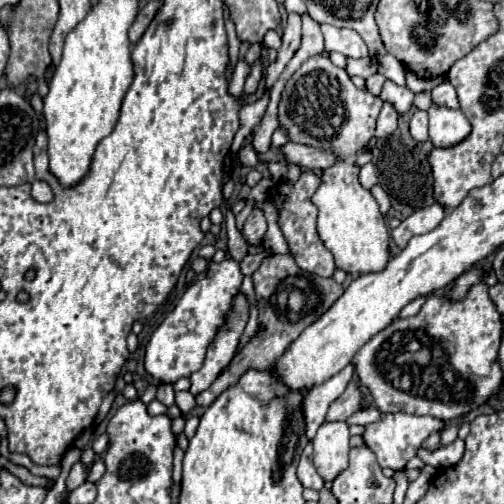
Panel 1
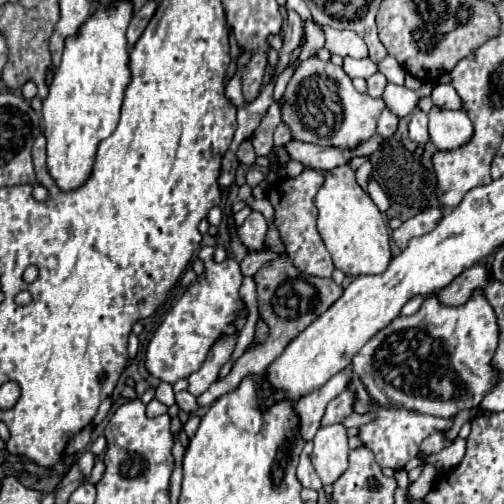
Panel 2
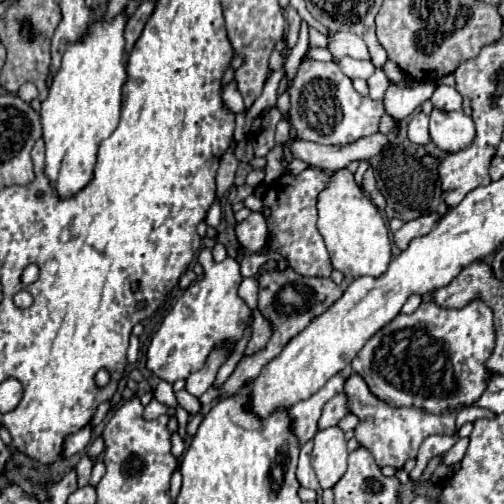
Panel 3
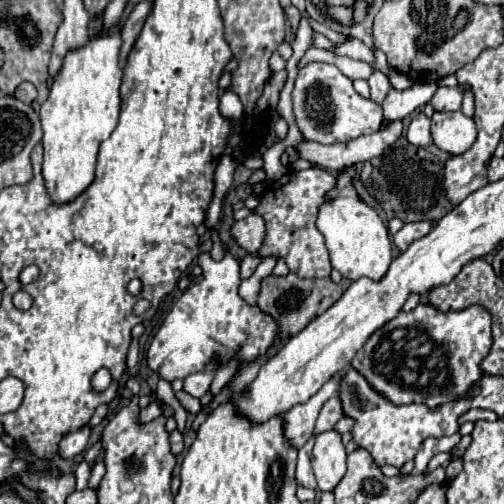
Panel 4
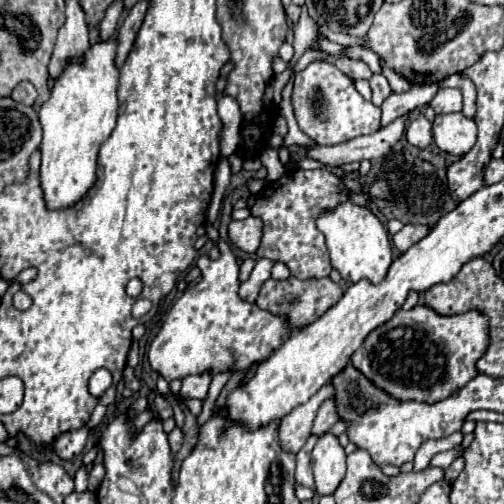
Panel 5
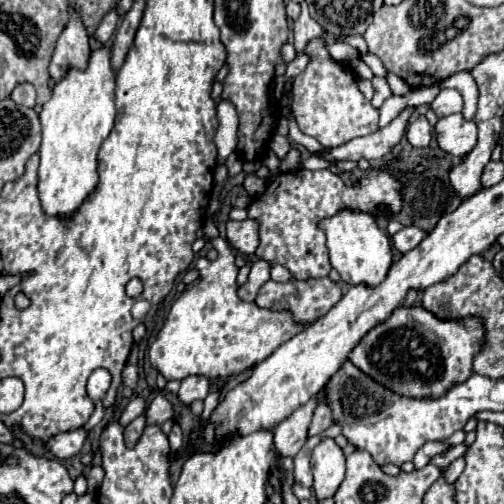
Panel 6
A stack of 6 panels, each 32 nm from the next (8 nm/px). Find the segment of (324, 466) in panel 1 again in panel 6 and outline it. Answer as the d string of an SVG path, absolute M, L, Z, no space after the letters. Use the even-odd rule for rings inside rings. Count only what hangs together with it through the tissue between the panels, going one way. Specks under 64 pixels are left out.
M324 438L312 450L314 494L318 500L334 496L346 472L346 456L334 438Z

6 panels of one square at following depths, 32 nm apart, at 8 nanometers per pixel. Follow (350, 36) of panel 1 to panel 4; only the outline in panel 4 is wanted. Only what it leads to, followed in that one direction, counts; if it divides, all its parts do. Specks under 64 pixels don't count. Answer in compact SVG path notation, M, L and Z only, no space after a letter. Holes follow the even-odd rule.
M346 34L346 40L344 42L334 44L334 54L336 56L350 56L350 58L364 60L368 64L374 64L374 56L372 56L370 48L362 40L358 40L358 38L350 36L350 34Z

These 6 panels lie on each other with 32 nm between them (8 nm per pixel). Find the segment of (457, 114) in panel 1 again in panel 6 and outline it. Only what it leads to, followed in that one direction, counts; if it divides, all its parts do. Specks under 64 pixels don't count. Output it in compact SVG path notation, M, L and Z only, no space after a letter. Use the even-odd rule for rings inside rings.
M462 114L438 118L436 126L438 146L452 156L466 156L476 144L476 124L466 120Z

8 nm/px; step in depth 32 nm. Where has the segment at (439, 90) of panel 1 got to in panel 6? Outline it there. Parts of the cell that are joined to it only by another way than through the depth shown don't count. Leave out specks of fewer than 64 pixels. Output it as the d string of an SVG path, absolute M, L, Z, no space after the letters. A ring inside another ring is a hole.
M442 88L440 94L434 98L434 102L430 104L430 108L436 112L438 118L454 112L462 112L462 94L458 90Z

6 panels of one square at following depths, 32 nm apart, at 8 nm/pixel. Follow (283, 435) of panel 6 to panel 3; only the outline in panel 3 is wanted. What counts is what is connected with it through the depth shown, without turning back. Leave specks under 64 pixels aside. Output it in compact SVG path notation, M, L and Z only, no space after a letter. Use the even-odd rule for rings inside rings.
M344 370L336 376L332 376L316 394L312 394L310 398L294 404L290 408L290 416L292 416L292 432L298 436L298 440L304 444L308 440L314 438L316 430L318 430L318 420L320 420L320 412L324 408L324 404L340 394L344 390L344 380L348 378L350 370Z

